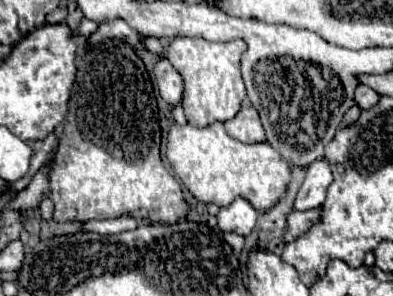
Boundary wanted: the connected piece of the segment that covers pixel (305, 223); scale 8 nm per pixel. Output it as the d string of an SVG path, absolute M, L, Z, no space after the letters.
M321 206L319 208L311 208L305 212L297 212L293 210L287 216L287 232L285 232L285 242L293 242L295 238L303 236L313 224L317 224L321 220Z

